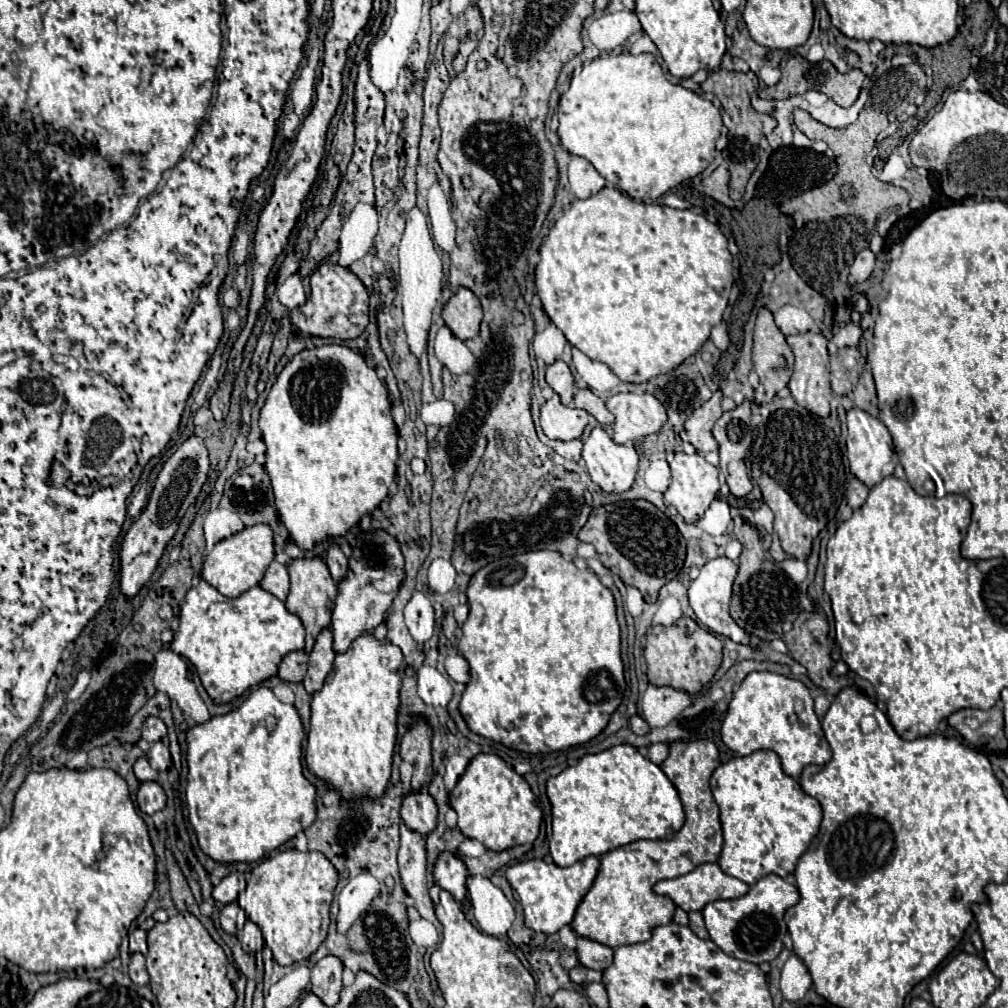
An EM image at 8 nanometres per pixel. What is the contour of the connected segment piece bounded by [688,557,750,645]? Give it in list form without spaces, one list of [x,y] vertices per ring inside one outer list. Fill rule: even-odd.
[[[716,557],[716,559],[708,561],[700,569],[700,575],[690,583],[690,587],[688,587],[688,599],[690,599],[690,607],[694,609],[696,617],[710,631],[714,631],[718,635],[724,635],[724,637],[730,637],[736,643],[750,645],[750,637],[746,635],[746,631],[740,629],[736,625],[736,621],[730,617],[730,613],[728,613],[728,605],[730,605],[732,596],[732,583],[736,579],[736,573],[738,573],[738,565],[732,559],[728,559],[728,557]]]

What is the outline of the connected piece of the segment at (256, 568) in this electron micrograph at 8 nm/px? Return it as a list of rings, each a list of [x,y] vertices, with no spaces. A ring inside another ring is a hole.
[[[252,525],[234,533],[228,539],[222,539],[214,545],[214,549],[206,555],[202,565],[202,579],[206,579],[212,587],[216,587],[226,597],[238,597],[250,587],[258,585],[274,559],[274,539],[270,525]]]

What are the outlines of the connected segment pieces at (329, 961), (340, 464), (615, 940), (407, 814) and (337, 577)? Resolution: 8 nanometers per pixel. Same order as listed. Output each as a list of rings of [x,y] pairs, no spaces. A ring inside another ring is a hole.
[[[326,955],[312,969],[312,993],[316,993],[326,1005],[338,1003],[338,993],[342,989],[342,967],[344,965],[336,955]]]
[[[330,343],[330,345],[322,345],[322,347],[314,347],[314,349],[304,349],[300,353],[296,353],[280,371],[276,383],[272,385],[268,399],[260,411],[260,429],[262,429],[262,439],[266,443],[266,473],[272,481],[272,489],[274,489],[274,497],[276,497],[276,509],[280,515],[280,521],[286,525],[286,529],[290,531],[290,537],[294,539],[294,543],[302,549],[312,549],[318,541],[330,537],[338,537],[348,533],[364,515],[372,513],[388,495],[388,489],[394,481],[394,471],[396,471],[396,461],[398,461],[398,435],[394,429],[394,421],[392,421],[392,413],[390,413],[390,397],[388,397],[388,389],[384,385],[384,381],[380,381],[376,377],[376,371],[366,363],[364,355],[360,351],[350,349],[348,345],[338,345],[338,343]]]
[[[698,739],[690,743],[670,743],[668,757],[660,765],[660,769],[676,787],[684,805],[686,821],[682,829],[676,831],[670,839],[632,841],[600,857],[598,877],[584,901],[580,903],[570,925],[578,935],[614,949],[616,945],[648,941],[648,929],[652,929],[652,925],[666,925],[668,921],[672,921],[676,909],[674,901],[656,895],[652,887],[662,879],[686,875],[700,863],[718,861],[724,841],[718,817],[720,811],[708,783],[710,775],[718,765],[720,753],[716,745],[708,739]]]
[[[410,793],[402,801],[402,821],[410,831],[426,837],[438,825],[438,809],[430,793]]]
[[[330,543],[330,547],[326,549],[326,555],[324,555],[324,557],[326,557],[328,569],[330,569],[330,573],[332,573],[332,579],[334,579],[336,583],[342,581],[346,569],[348,569],[348,561],[346,561],[340,545],[338,545],[338,543]]]

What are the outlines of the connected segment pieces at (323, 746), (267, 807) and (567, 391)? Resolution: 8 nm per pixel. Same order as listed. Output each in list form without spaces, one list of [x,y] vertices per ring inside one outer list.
[[[362,633],[352,641],[348,651],[338,653],[334,659],[334,669],[326,677],[320,691],[312,693],[310,703],[310,731],[308,731],[308,749],[306,763],[310,771],[324,781],[328,781],[338,797],[352,799],[360,795],[380,797],[390,781],[392,753],[396,745],[396,717],[400,705],[400,683],[402,683],[402,651],[388,639],[376,639],[374,633]]]
[[[258,687],[240,707],[226,715],[214,715],[186,733],[188,761],[188,811],[190,823],[198,835],[200,849],[220,863],[258,861],[292,839],[298,831],[310,827],[316,819],[316,787],[304,775],[302,767],[304,729],[294,705],[284,705],[272,689]]]
[[[554,361],[546,369],[546,383],[560,395],[564,405],[572,403],[574,397],[574,375],[564,361]]]

